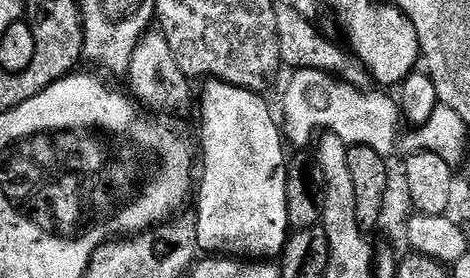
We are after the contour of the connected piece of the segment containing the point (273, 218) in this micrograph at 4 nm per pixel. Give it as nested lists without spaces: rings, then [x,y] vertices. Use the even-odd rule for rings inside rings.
[[[208,79],[203,88],[203,101],[200,102],[201,110],[201,184],[197,186],[195,203],[197,202],[197,218],[195,217],[195,243],[196,247],[205,254],[211,256],[228,256],[231,258],[242,258],[245,260],[257,260],[260,258],[275,258],[282,255],[283,248],[287,244],[287,238],[290,236],[291,227],[288,222],[288,194],[287,194],[287,175],[283,173],[286,162],[283,152],[285,145],[282,131],[278,121],[271,114],[270,108],[264,97],[257,92],[250,92],[244,88],[238,88],[232,84],[226,84],[223,80]]]

